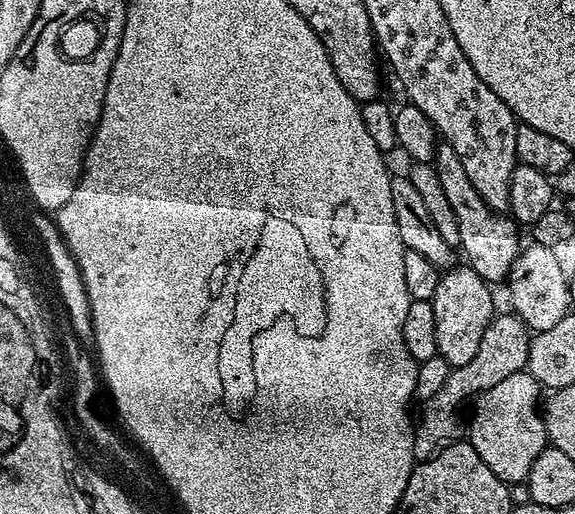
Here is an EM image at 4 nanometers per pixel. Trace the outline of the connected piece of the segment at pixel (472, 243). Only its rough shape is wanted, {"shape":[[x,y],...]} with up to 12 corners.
{"shape":[[453,144],[433,165],[466,265],[502,283],[521,251],[510,217],[477,196]]}

